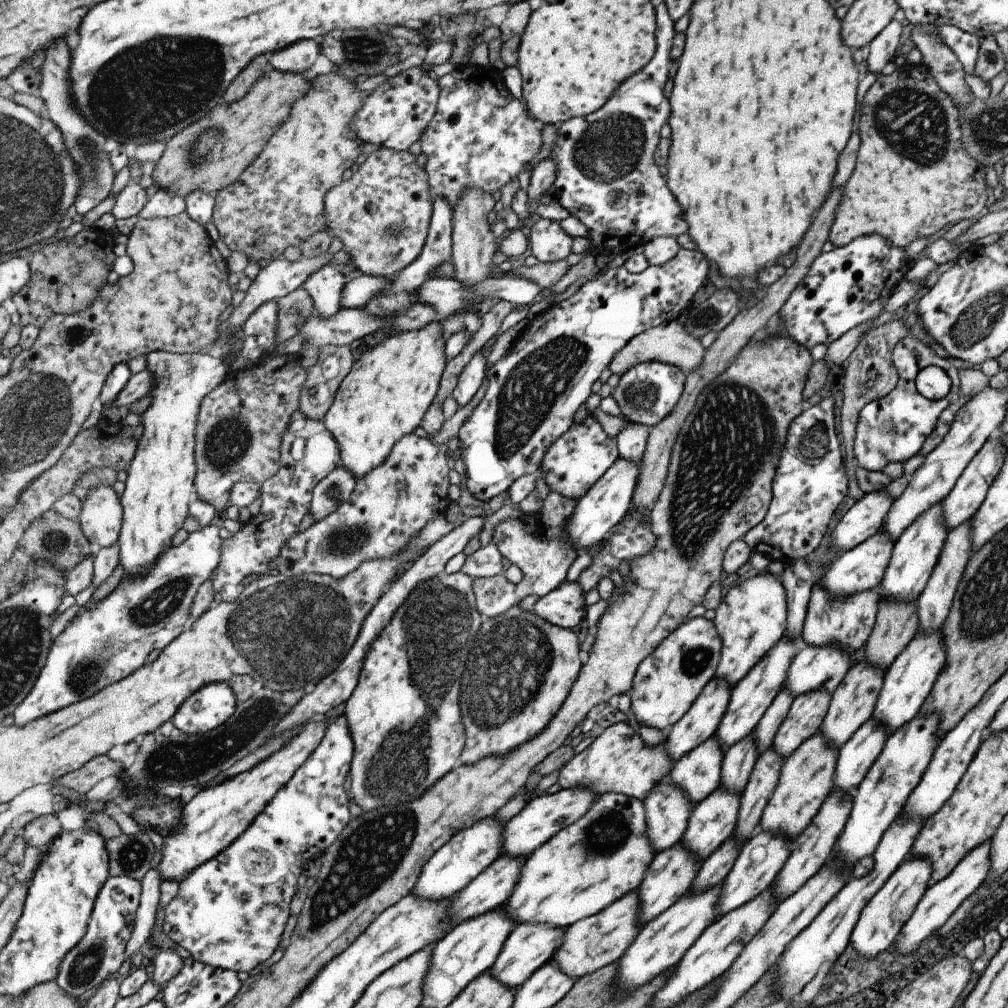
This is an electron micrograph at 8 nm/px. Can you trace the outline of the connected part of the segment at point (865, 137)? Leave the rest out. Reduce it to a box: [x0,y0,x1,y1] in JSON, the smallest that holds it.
[828,63,985,248]

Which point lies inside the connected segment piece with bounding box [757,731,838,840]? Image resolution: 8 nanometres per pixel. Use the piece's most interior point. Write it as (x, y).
(806, 777)

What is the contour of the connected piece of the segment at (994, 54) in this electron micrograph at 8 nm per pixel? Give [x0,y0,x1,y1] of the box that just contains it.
[972,35,1004,81]

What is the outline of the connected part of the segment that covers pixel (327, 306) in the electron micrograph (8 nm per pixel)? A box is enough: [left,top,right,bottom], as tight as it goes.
[302,265,346,318]

